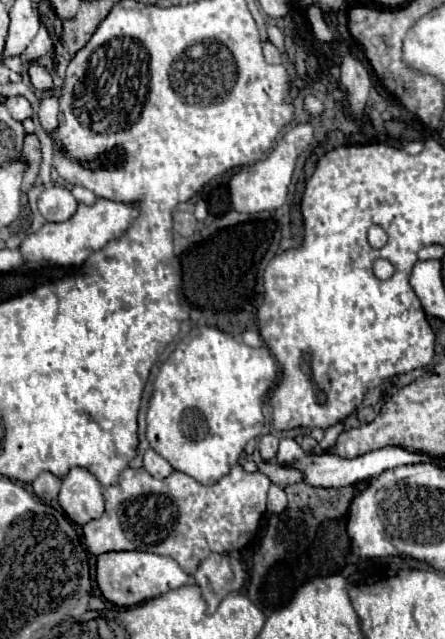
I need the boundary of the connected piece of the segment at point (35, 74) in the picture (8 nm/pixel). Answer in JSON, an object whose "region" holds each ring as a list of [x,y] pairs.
{"region":[[[33,63],[27,73],[29,73],[31,85],[33,85],[35,89],[39,89],[39,91],[51,91],[51,89],[53,89],[53,77],[51,77],[51,73],[49,73],[43,65]]]}

